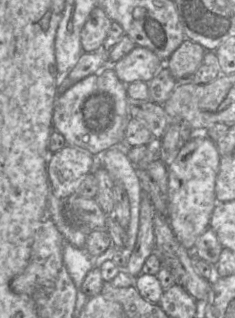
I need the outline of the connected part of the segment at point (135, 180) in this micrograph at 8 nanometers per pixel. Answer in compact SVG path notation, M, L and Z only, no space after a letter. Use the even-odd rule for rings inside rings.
M124 143L122 146L105 151L99 157L98 164L108 171L114 182L121 183L128 194L130 221L126 229L127 242L125 248L127 250L133 250L137 241L140 225L140 208L143 189L135 167L126 154L127 147Z

